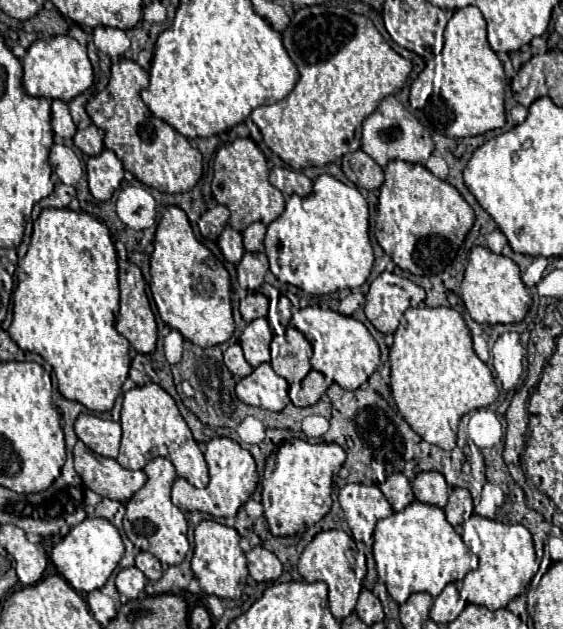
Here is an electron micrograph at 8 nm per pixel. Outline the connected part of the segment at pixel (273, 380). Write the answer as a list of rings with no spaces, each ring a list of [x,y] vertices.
[[[268,362],[254,368],[254,372],[236,384],[236,396],[250,406],[280,412],[288,400],[288,382],[278,376]]]

